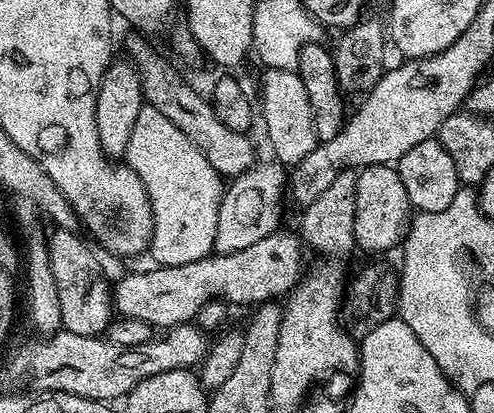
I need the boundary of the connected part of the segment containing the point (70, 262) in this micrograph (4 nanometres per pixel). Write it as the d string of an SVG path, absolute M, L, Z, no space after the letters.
M57 227L51 231L53 233L48 233L46 238L50 266L54 273L55 286L58 287L59 306L62 307L63 328L74 335L87 337L107 334L108 325L114 319L114 306L111 300L110 281L108 285L107 279L104 278L104 269L96 258L97 250L79 232Z

